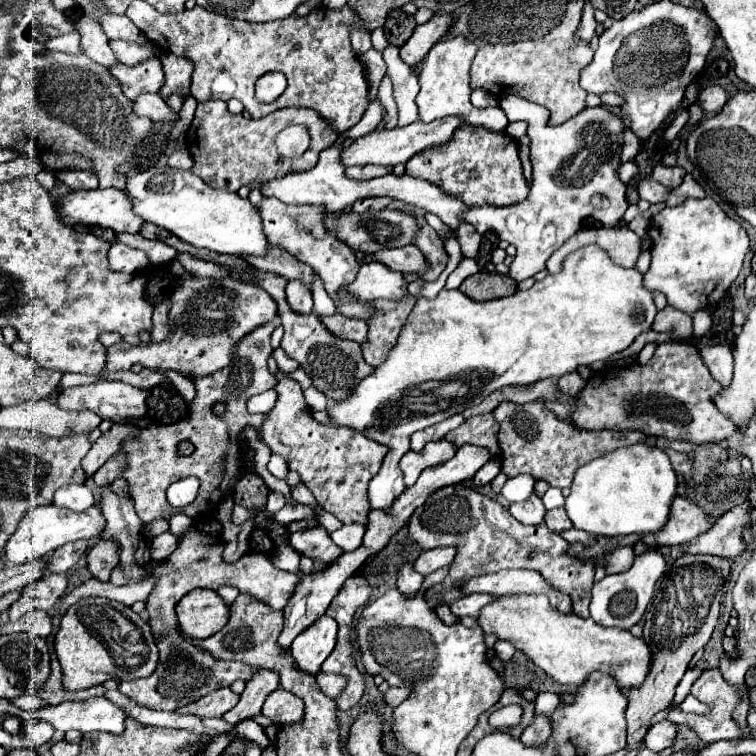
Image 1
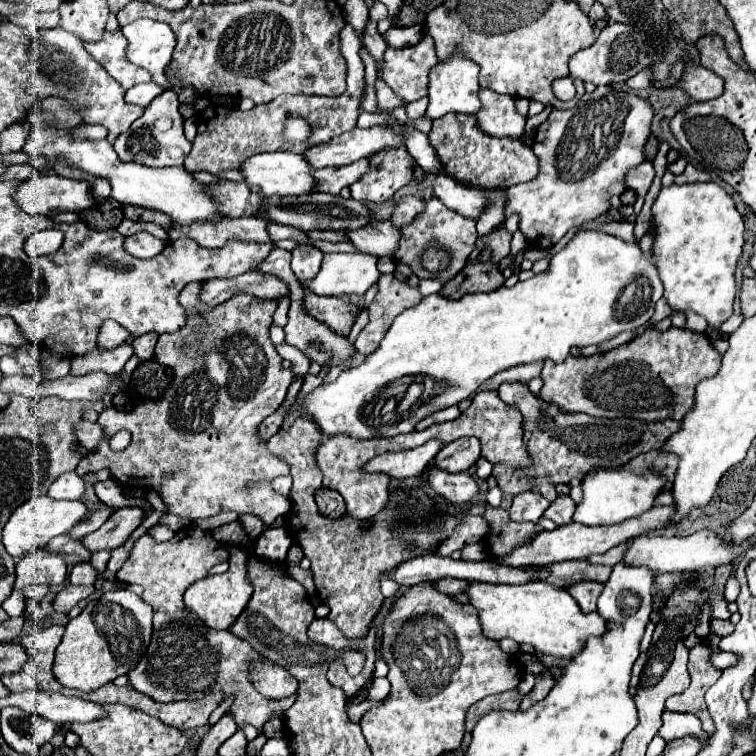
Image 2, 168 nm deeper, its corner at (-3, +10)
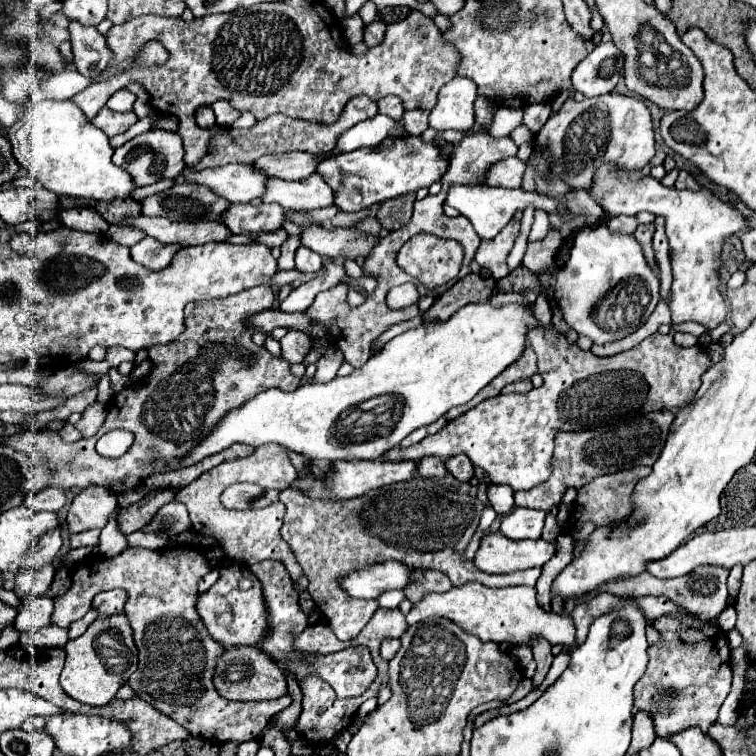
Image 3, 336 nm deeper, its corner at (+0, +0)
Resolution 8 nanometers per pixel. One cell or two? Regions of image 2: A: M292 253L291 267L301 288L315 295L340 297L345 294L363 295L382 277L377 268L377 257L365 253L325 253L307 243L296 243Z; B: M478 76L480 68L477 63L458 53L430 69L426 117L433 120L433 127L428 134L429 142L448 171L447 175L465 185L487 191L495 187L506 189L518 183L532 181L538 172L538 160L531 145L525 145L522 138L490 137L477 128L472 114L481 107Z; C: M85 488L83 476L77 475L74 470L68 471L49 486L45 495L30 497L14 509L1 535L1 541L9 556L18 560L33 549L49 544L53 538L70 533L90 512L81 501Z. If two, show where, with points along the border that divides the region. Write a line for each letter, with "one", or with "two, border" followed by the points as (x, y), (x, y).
A: two, border (324, 254), (321, 259), (321, 266), (315, 274), (311, 278), (303, 279), (300, 282)
B: two, border (471, 115), (463, 112), (449, 111), (433, 120)
C: two, border (46, 493), (48, 496), (56, 499), (80, 500)

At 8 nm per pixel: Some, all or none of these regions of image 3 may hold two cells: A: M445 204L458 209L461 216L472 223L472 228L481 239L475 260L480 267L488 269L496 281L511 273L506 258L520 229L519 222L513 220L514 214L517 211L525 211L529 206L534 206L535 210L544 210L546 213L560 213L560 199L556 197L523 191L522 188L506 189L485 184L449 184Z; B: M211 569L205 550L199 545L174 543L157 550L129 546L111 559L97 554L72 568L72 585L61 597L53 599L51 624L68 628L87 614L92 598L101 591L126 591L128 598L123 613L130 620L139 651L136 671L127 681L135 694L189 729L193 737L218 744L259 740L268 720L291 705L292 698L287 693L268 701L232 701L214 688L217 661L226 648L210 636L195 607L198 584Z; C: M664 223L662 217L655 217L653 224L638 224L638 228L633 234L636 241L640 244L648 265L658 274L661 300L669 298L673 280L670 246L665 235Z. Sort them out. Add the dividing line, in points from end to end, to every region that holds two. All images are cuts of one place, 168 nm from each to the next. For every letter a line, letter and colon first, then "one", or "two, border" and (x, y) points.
A: two, border (513, 220), (507, 223), (493, 237), (481, 240)
B: one
C: two, border (653, 224), (651, 249), (657, 272)

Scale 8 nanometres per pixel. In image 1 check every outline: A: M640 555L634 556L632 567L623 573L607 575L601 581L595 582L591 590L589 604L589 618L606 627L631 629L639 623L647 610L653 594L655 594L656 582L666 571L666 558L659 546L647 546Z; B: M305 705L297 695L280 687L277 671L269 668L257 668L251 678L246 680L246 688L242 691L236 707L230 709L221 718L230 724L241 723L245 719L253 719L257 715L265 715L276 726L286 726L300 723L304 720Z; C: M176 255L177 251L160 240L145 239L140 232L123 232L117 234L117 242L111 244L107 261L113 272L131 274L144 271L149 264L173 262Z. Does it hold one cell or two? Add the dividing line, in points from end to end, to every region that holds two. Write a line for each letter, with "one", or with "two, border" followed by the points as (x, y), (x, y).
A: one
B: two, border (280, 687), (273, 690), (263, 701), (261, 713)
C: two, border (117, 242), (123, 242), (141, 250), (150, 263)

